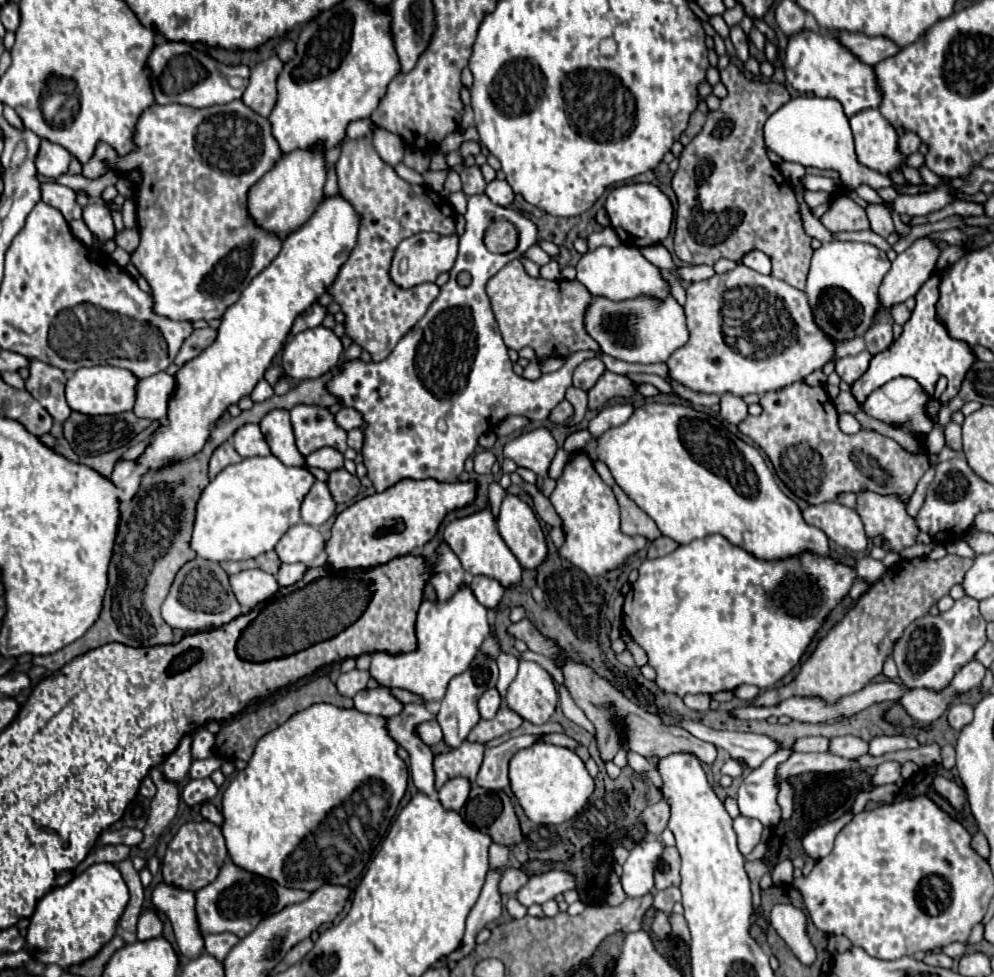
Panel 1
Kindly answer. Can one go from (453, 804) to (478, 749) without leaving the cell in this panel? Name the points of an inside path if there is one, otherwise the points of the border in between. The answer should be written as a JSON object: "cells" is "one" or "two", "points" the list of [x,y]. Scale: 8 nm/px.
{"cells":"two","points":[[438,788],[442,787],[448,780],[450,780],[450,778],[455,778],[458,776],[466,777],[467,779],[470,779],[473,782]]}

